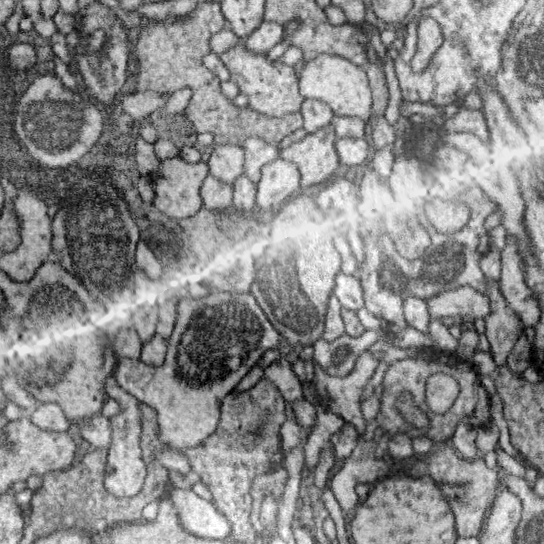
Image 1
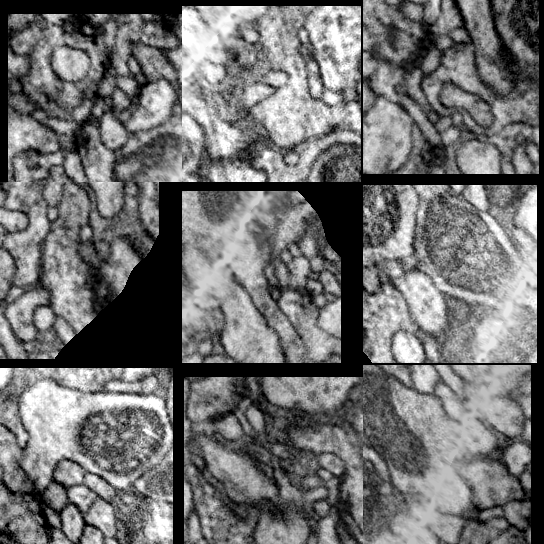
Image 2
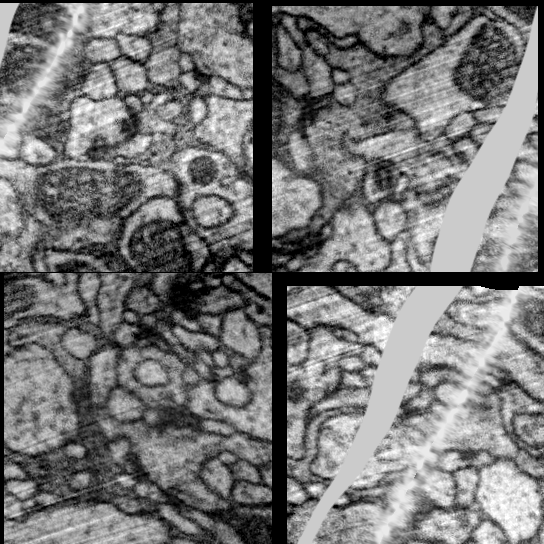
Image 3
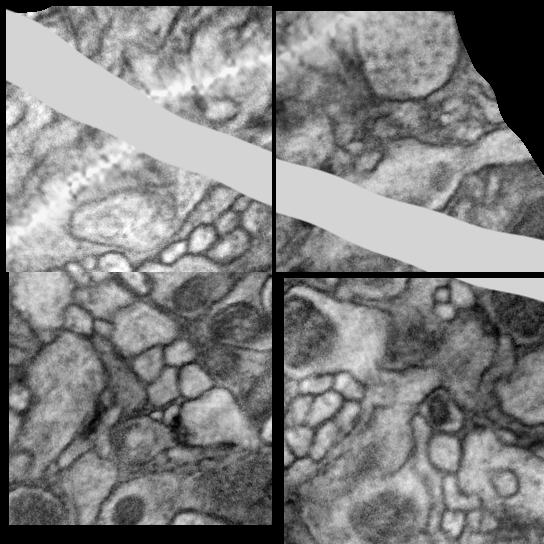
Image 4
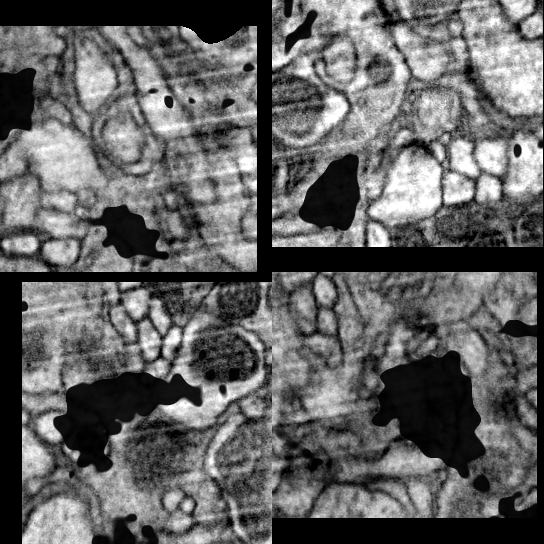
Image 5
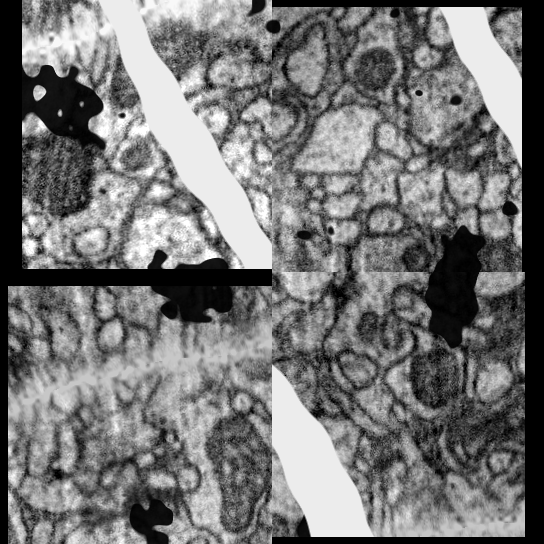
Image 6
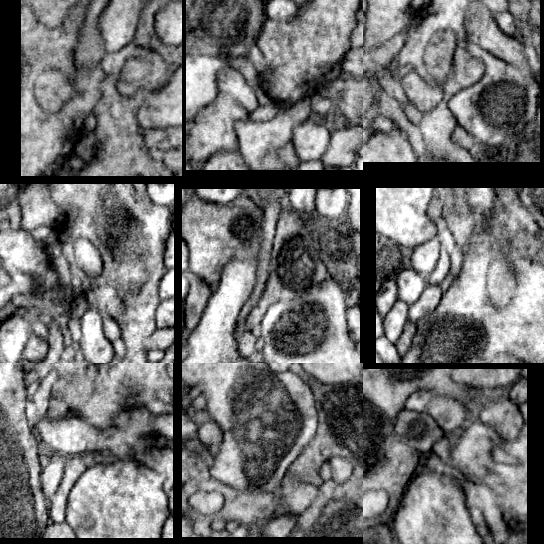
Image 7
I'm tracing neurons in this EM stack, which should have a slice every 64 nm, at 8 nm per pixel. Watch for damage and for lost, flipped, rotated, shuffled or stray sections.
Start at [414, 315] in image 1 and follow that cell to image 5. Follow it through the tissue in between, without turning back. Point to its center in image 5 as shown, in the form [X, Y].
[396, 349]

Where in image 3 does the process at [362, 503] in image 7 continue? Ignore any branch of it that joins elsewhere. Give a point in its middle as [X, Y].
[324, 122]

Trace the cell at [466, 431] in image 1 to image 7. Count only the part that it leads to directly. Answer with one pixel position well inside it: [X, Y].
[51, 476]

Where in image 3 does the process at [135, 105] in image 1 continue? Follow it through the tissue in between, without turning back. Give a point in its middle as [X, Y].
[196, 110]

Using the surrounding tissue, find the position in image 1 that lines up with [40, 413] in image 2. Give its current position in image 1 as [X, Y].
[179, 414]

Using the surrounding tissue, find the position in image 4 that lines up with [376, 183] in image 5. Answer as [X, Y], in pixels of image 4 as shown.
[230, 453]

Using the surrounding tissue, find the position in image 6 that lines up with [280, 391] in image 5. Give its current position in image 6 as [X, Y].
[186, 424]

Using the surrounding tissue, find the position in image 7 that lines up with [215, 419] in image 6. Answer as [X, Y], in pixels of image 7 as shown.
[246, 376]

